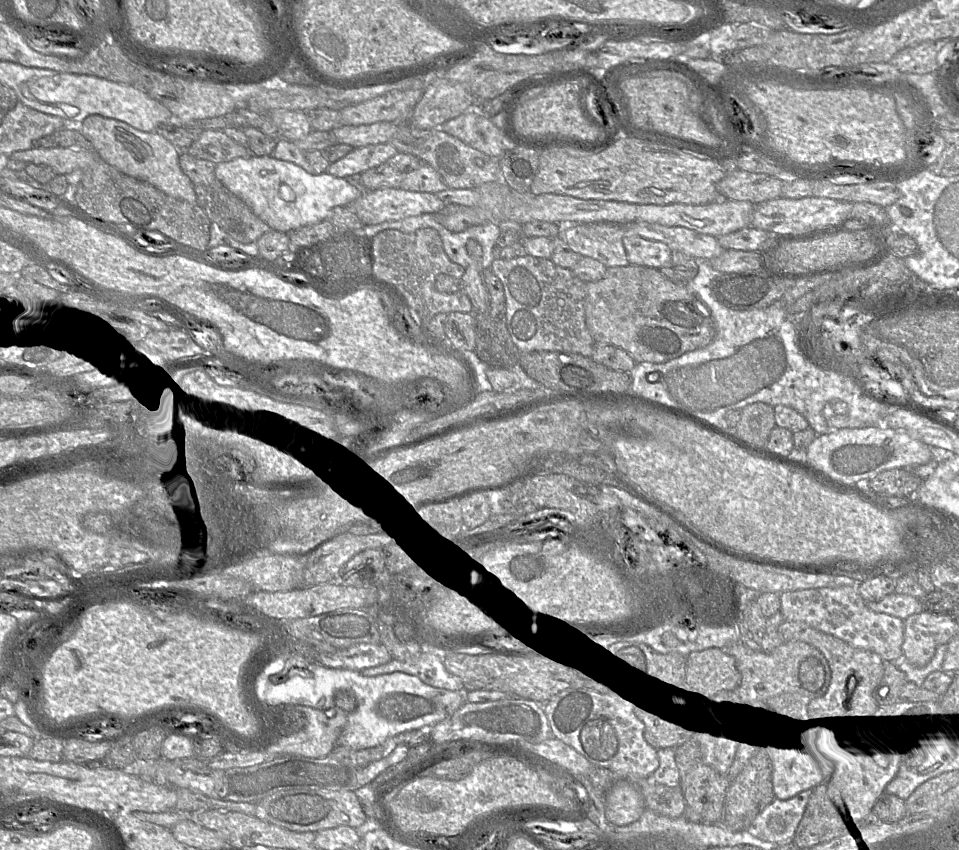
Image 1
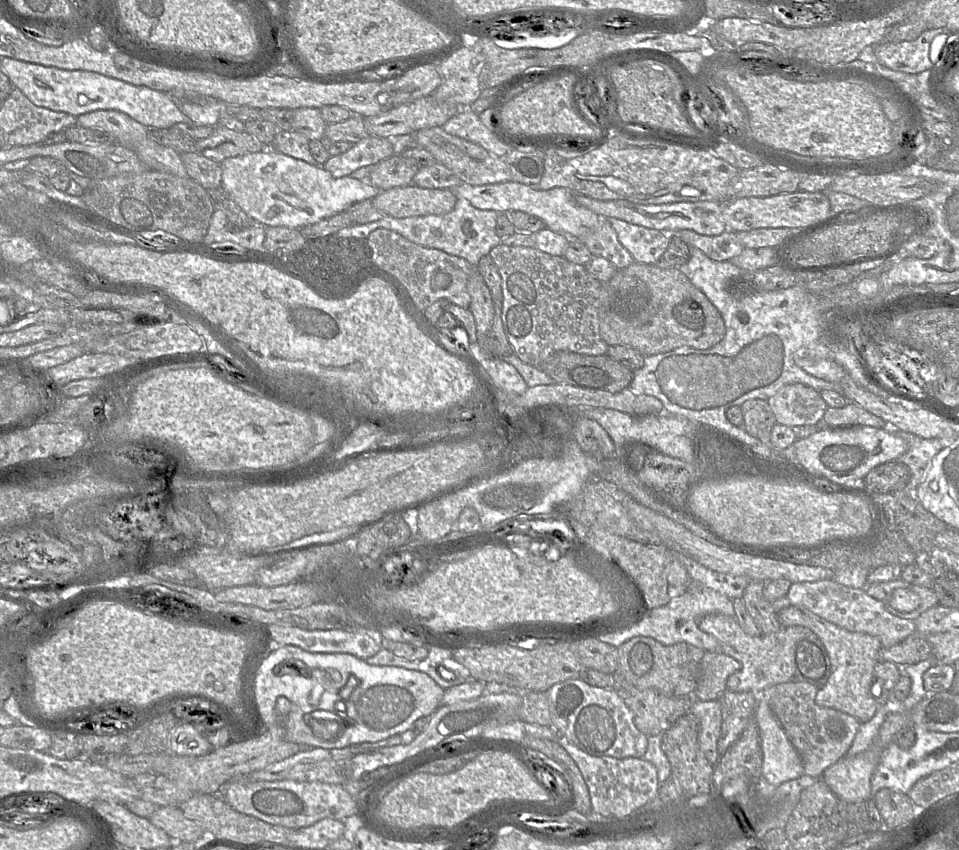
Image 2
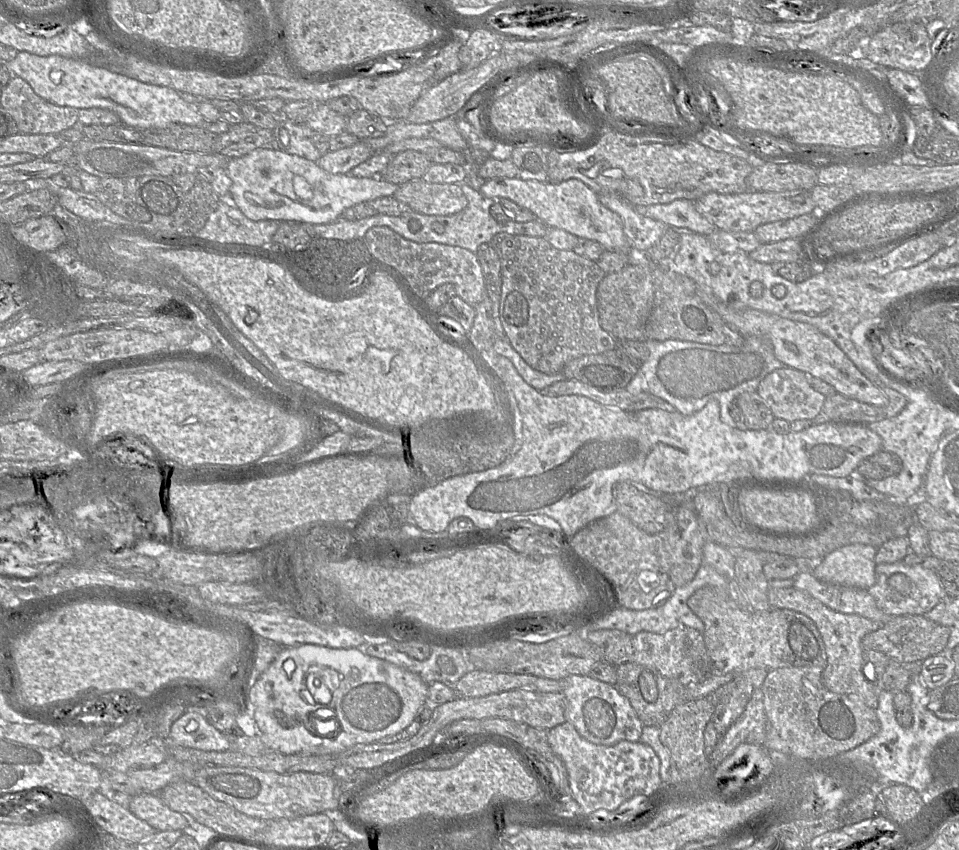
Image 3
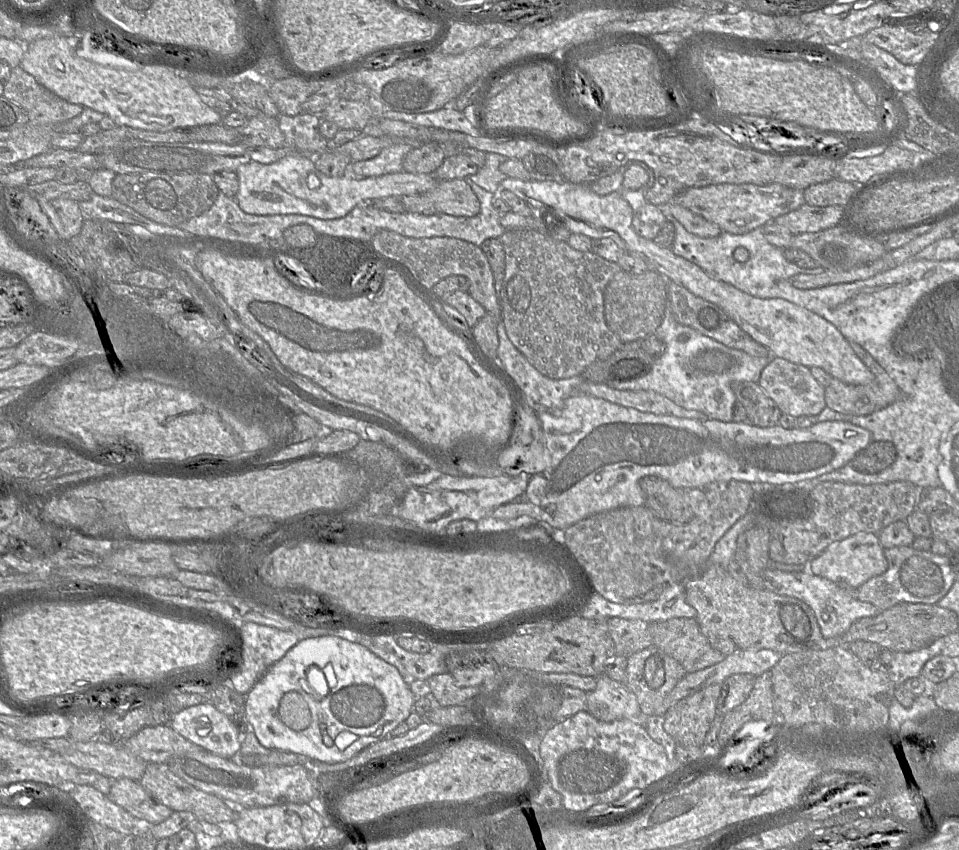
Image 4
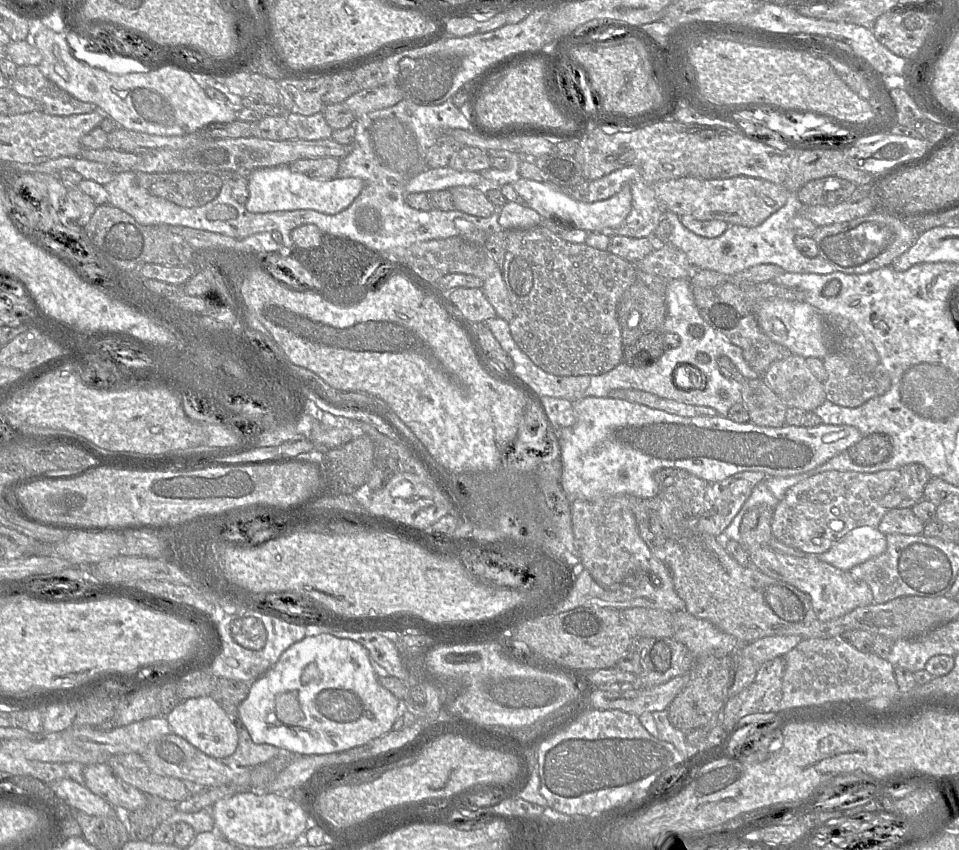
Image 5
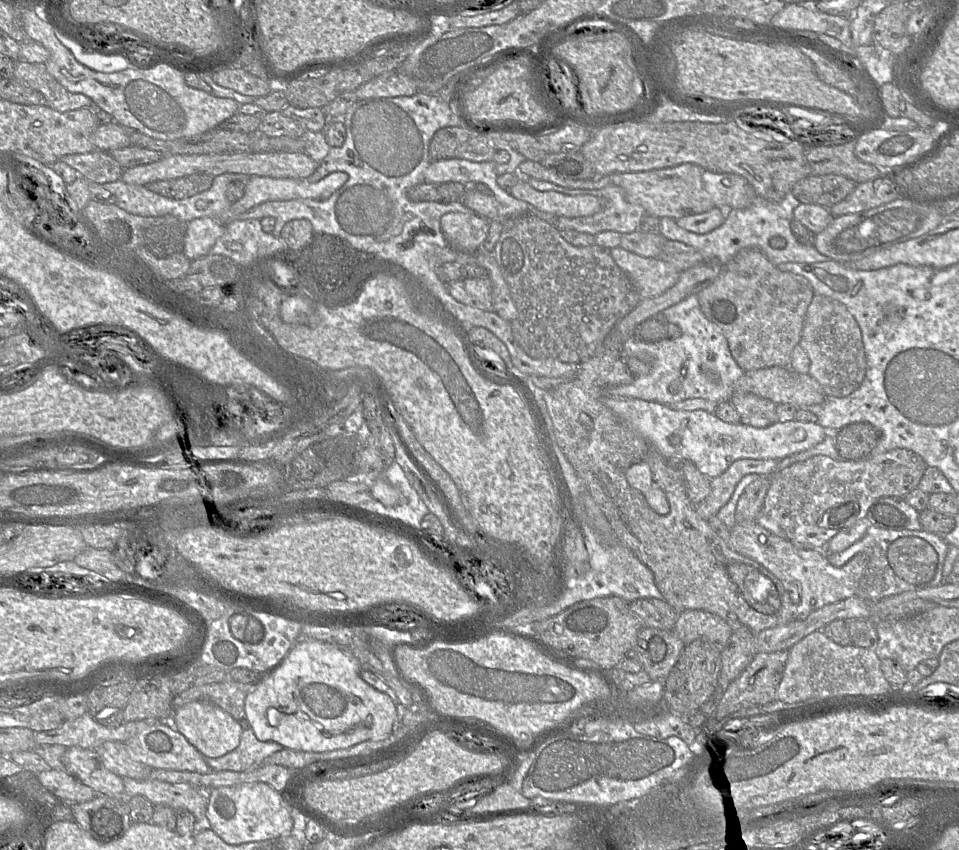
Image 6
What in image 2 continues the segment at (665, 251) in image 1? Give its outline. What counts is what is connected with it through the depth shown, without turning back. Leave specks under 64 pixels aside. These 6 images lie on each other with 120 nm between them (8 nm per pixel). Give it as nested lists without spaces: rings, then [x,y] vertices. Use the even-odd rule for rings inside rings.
[[[616,218],[609,221],[621,245],[628,250],[635,262],[654,265],[666,251],[670,234],[634,225]]]

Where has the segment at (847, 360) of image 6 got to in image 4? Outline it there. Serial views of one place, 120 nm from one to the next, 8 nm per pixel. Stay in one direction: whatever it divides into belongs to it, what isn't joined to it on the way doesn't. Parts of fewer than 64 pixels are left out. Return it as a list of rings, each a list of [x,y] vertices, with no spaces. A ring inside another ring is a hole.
[[[850,342],[850,345],[862,363],[874,374],[875,378],[865,385],[852,385],[833,377],[830,384],[825,387],[826,406],[843,414],[869,415],[896,401],[900,396],[900,390],[884,368],[862,346],[855,342]]]

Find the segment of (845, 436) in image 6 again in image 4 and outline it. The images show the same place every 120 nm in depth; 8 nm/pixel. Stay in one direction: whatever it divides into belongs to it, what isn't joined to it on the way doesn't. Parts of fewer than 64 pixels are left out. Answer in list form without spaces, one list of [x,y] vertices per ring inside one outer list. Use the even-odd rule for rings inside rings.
[[[872,441],[860,450],[848,463],[863,473],[878,473],[891,466],[897,458],[897,450],[891,442]]]

